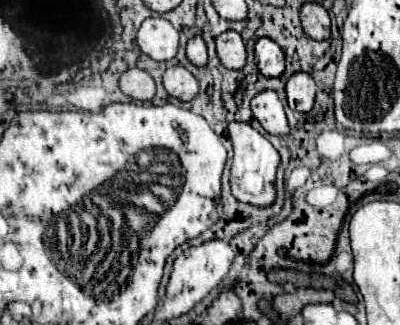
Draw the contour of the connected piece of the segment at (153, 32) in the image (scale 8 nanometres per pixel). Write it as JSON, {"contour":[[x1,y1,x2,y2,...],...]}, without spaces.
{"contour":[[147,18,137,32,137,46,149,58,167,62,177,54,179,32,165,18]]}

